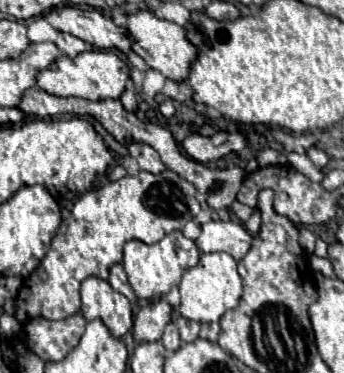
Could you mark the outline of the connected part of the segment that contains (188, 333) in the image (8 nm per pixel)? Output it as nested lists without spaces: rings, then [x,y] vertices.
[[[180,317],[180,319],[176,321],[176,325],[178,325],[178,329],[180,329],[182,341],[188,343],[188,341],[198,339],[198,331],[200,331],[200,323],[198,323],[198,321],[190,321],[190,319]]]

